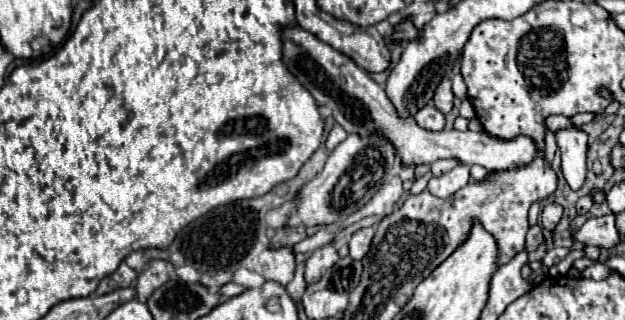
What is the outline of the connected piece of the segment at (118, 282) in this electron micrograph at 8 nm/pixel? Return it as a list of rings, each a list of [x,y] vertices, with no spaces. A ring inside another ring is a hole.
[[[123,261],[123,263],[119,265],[119,269],[117,269],[113,275],[109,275],[109,277],[101,283],[97,295],[115,291],[115,289],[119,289],[119,287],[129,287],[129,285],[135,283],[135,279],[137,279],[137,271],[133,271],[133,269]]]

